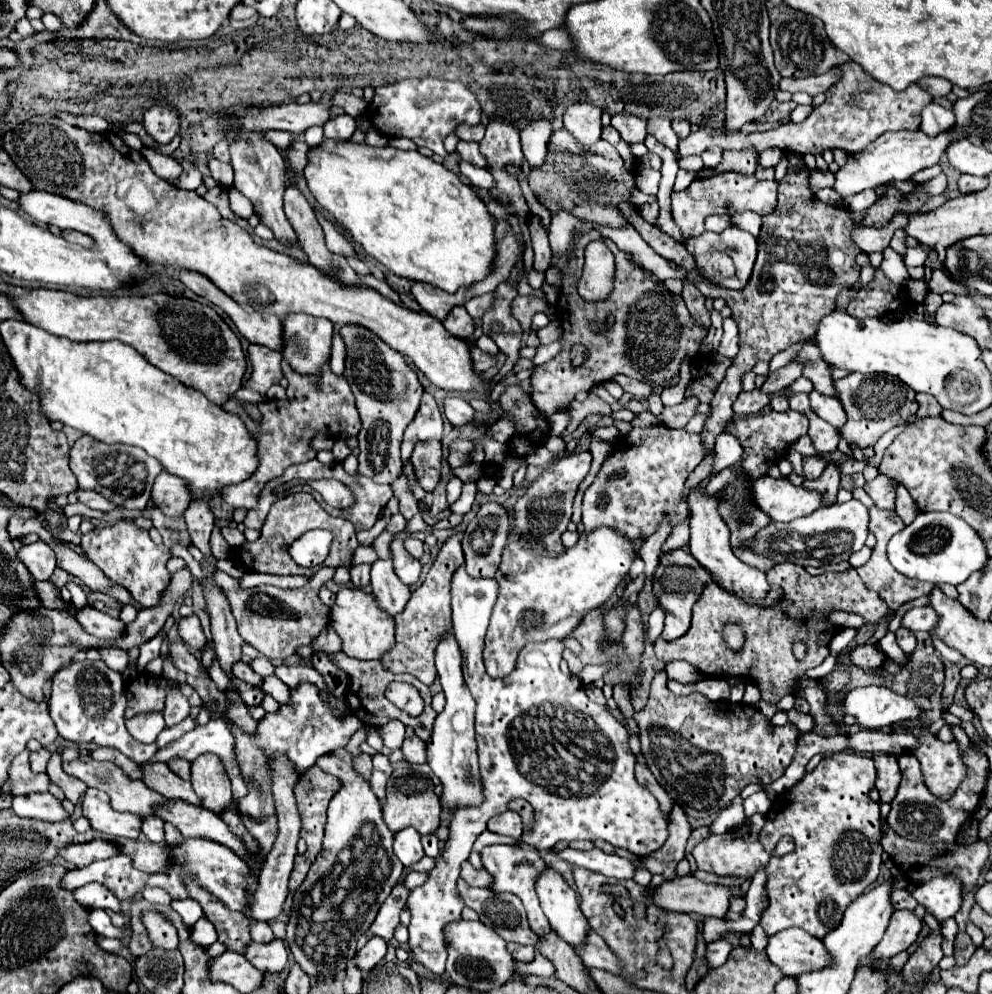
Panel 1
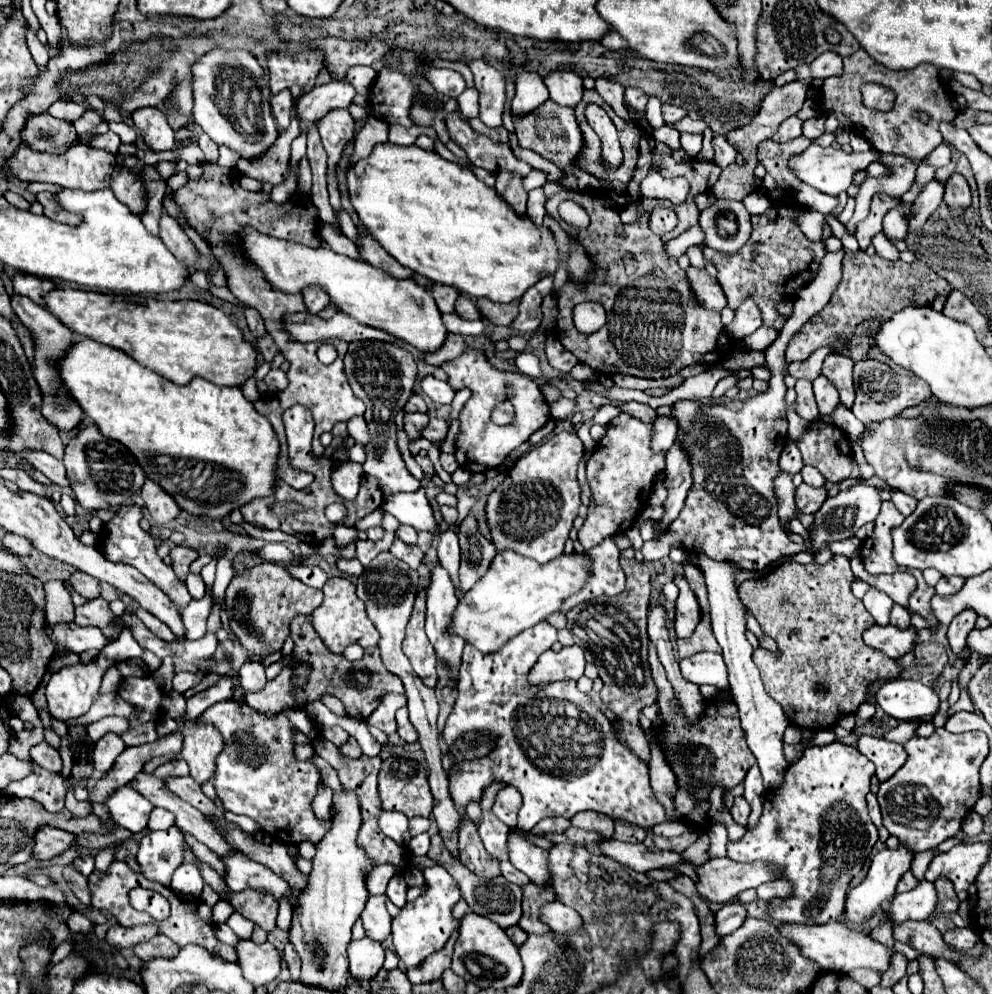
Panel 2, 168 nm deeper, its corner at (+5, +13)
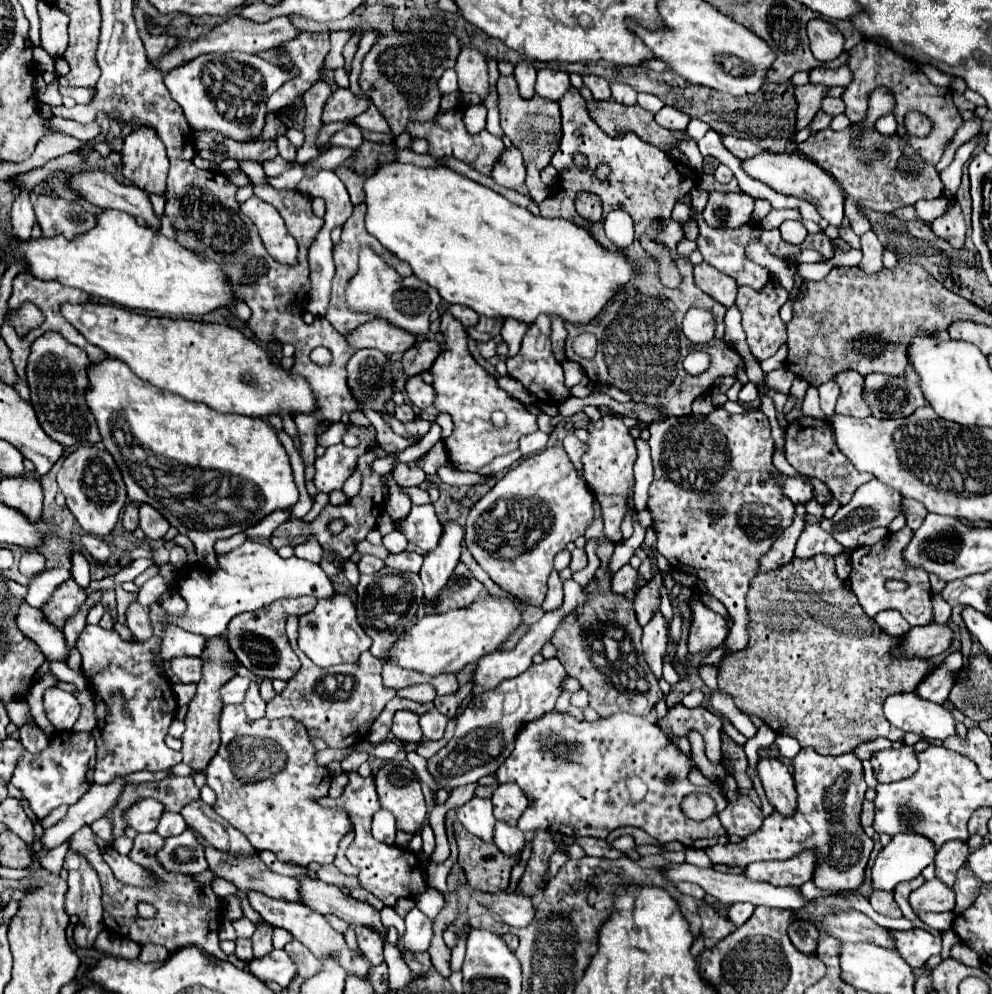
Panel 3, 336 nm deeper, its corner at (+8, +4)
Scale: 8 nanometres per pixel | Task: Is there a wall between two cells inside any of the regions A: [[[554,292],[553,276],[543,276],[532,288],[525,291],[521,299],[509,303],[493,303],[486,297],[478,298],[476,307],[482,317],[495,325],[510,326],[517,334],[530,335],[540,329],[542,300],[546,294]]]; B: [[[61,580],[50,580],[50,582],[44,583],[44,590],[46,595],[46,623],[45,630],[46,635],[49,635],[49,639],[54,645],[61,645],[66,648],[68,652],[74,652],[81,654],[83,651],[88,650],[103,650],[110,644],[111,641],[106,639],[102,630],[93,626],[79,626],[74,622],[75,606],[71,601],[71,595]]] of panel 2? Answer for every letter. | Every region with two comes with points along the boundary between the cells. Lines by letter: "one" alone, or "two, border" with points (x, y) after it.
A: two, border (521, 299), (517, 315), (510, 325)
B: two, border (73, 622), (59, 622), (46, 623)

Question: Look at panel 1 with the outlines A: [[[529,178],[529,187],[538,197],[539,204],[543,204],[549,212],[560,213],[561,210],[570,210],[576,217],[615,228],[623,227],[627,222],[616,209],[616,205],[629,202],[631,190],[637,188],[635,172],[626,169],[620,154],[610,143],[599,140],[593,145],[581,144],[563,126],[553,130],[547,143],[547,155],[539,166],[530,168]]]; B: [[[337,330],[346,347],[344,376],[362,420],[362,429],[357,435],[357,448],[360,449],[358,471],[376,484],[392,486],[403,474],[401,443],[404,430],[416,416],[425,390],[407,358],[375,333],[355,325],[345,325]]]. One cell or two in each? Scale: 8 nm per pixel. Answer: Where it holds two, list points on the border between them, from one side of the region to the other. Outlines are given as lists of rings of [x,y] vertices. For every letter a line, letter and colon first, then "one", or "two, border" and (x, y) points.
A: one
B: one

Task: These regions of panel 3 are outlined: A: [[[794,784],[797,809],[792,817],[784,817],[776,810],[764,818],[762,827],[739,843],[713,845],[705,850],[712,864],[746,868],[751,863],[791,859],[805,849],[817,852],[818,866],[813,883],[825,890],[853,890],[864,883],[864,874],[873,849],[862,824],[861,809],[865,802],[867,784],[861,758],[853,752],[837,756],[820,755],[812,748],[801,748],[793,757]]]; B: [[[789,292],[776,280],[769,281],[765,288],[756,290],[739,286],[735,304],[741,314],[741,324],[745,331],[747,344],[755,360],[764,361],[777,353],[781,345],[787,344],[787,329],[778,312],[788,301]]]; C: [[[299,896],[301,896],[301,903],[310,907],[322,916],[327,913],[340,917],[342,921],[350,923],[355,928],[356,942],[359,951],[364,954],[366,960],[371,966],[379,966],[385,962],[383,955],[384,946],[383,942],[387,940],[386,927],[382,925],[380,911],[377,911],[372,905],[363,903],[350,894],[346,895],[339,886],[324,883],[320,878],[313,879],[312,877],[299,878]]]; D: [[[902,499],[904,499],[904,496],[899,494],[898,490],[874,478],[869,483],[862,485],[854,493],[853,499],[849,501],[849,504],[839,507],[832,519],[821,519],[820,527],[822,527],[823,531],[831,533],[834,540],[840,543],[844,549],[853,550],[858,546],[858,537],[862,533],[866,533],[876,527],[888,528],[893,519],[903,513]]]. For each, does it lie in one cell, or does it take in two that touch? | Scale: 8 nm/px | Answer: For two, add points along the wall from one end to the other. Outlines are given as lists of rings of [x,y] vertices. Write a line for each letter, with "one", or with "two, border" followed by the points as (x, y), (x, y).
A: one
B: one
C: two, border (354, 927), (358, 925), (371, 928), (383, 941)
D: one

